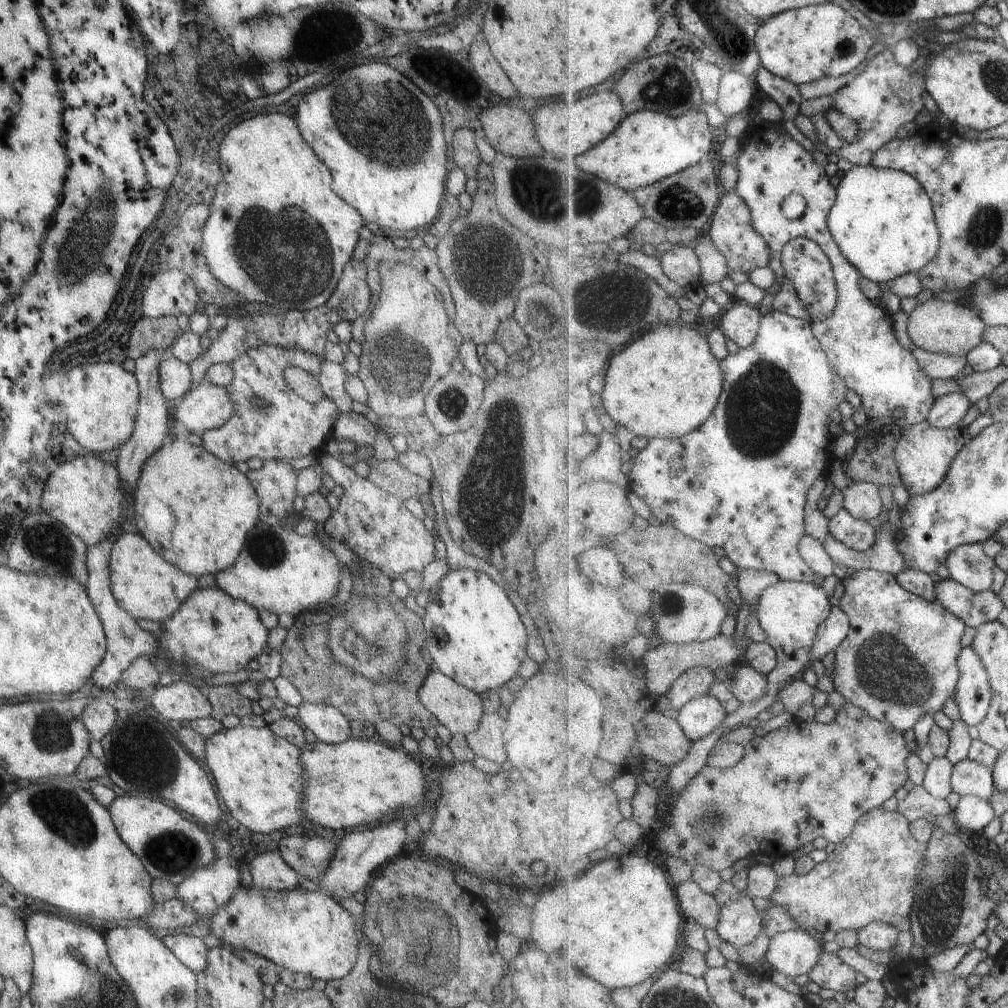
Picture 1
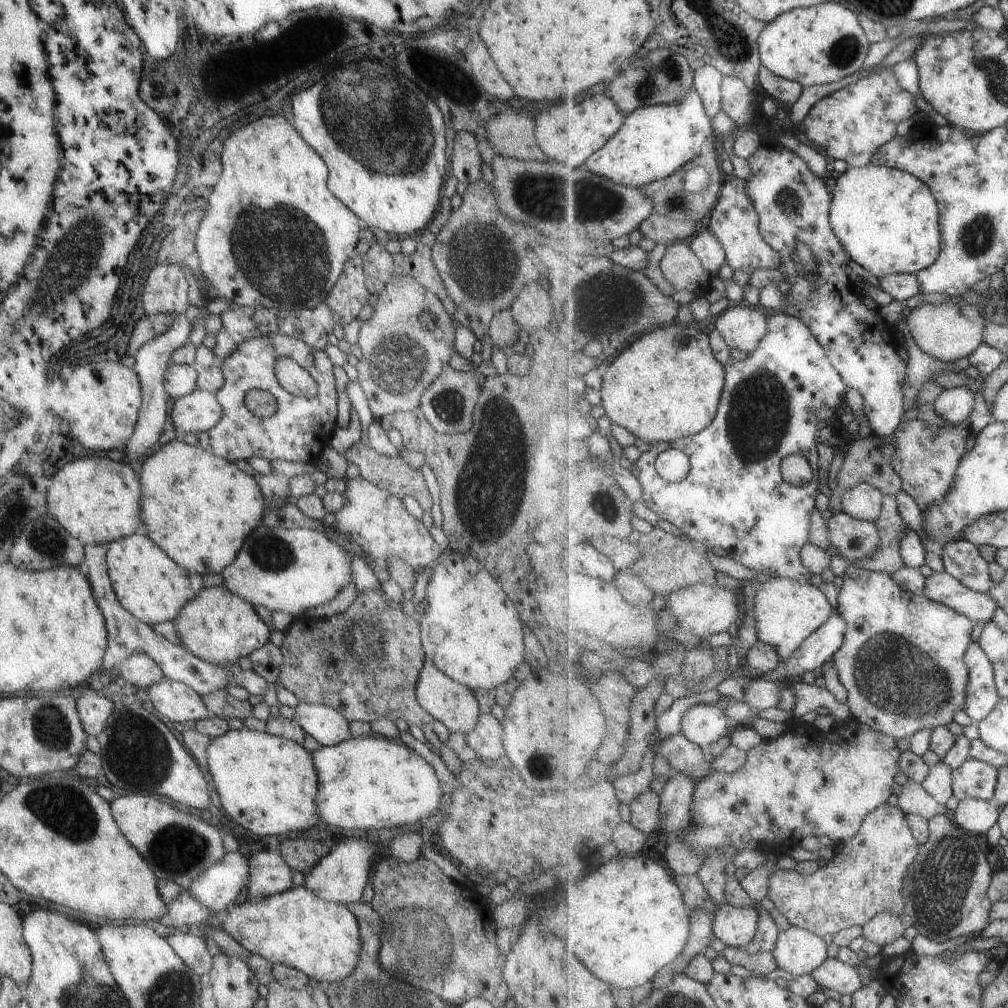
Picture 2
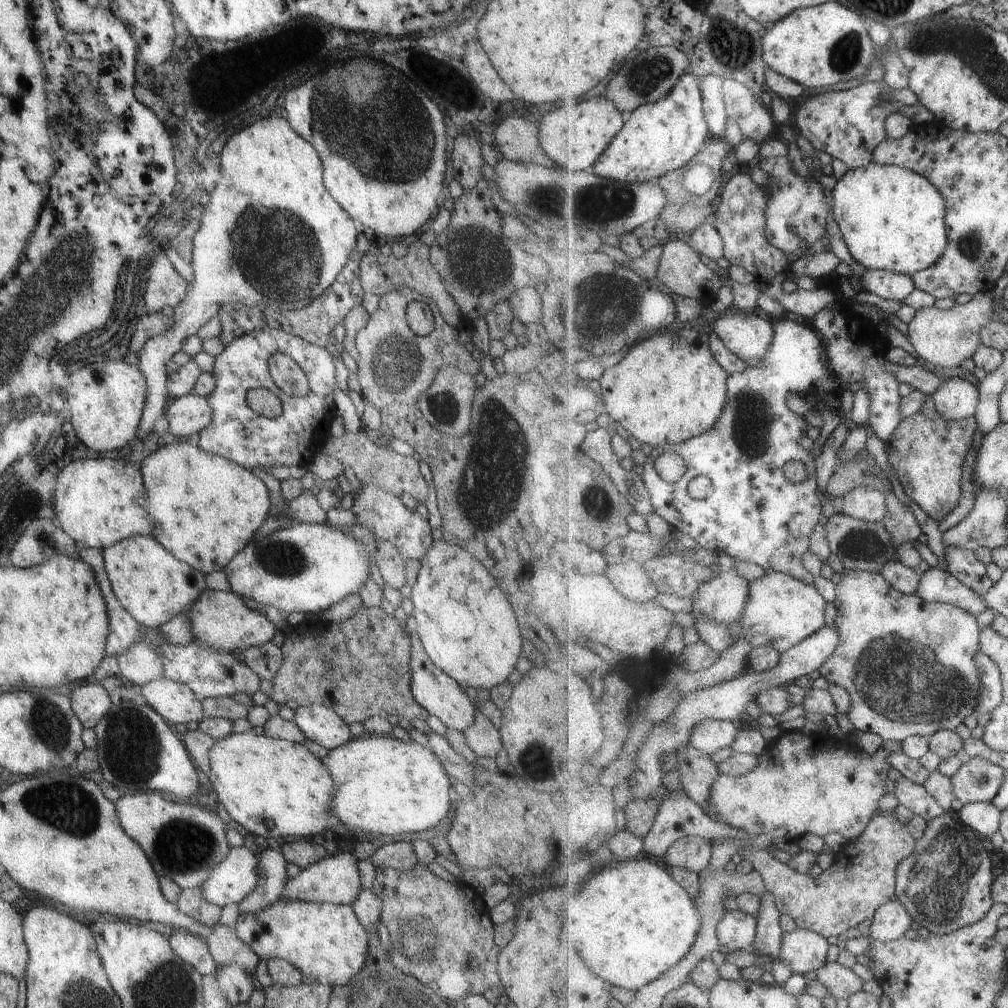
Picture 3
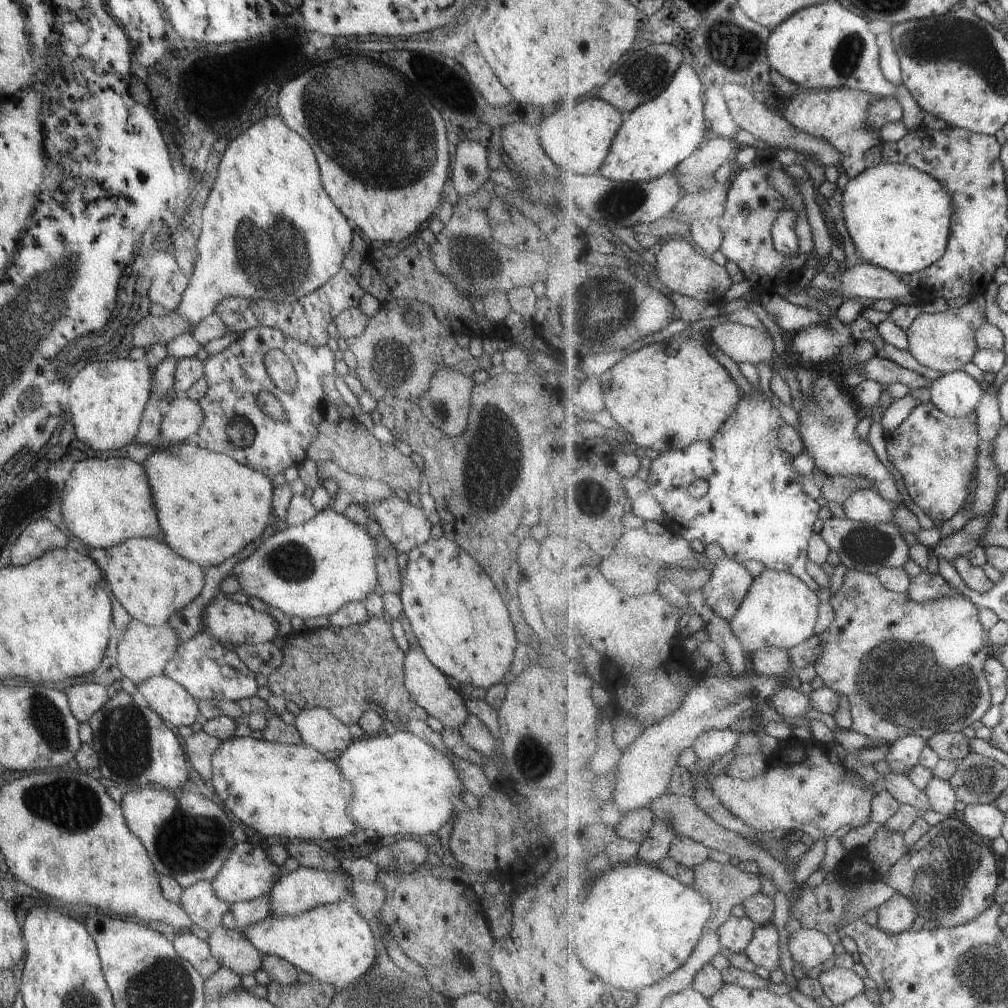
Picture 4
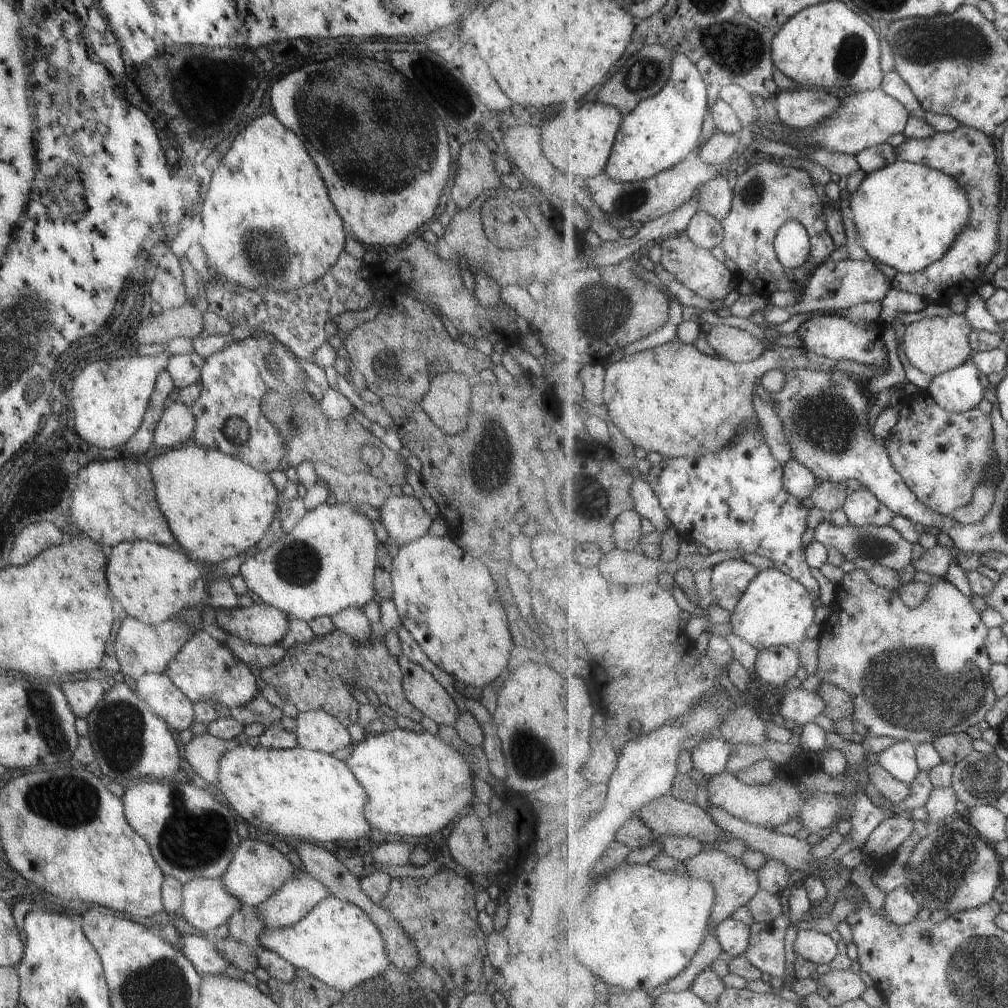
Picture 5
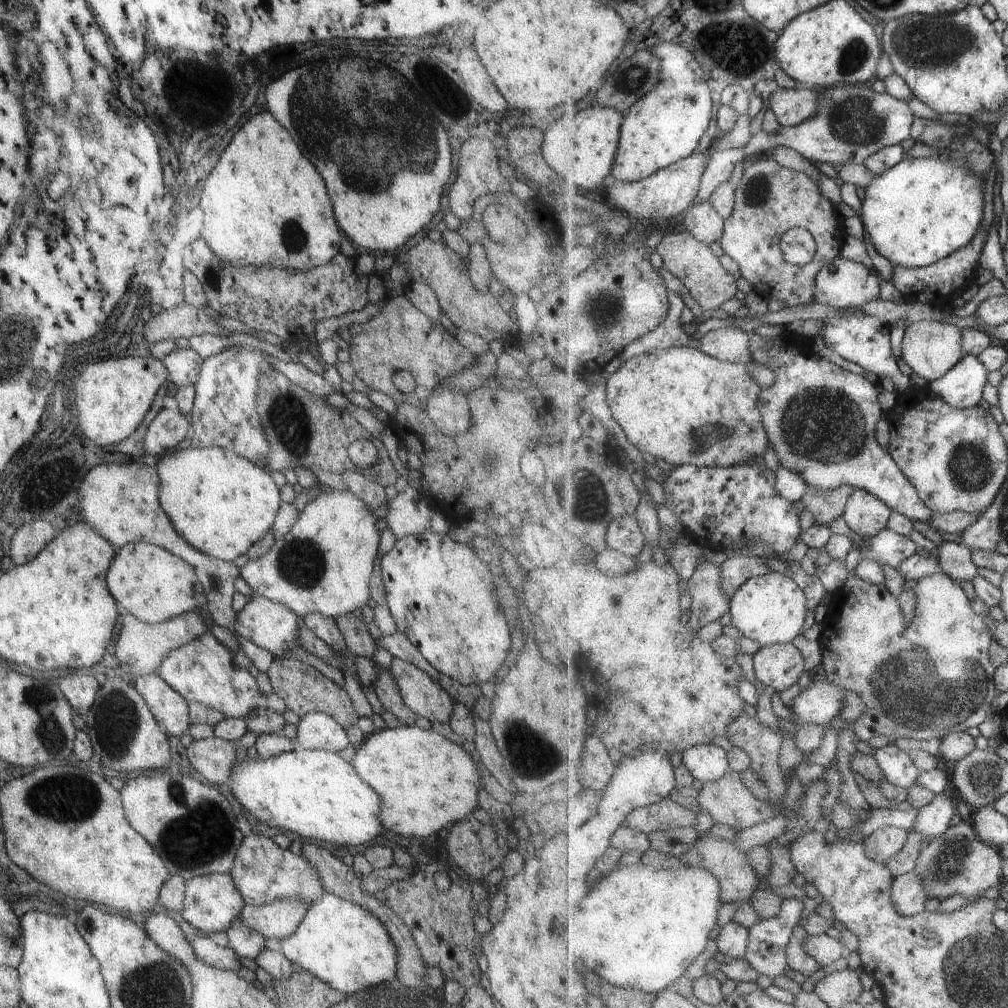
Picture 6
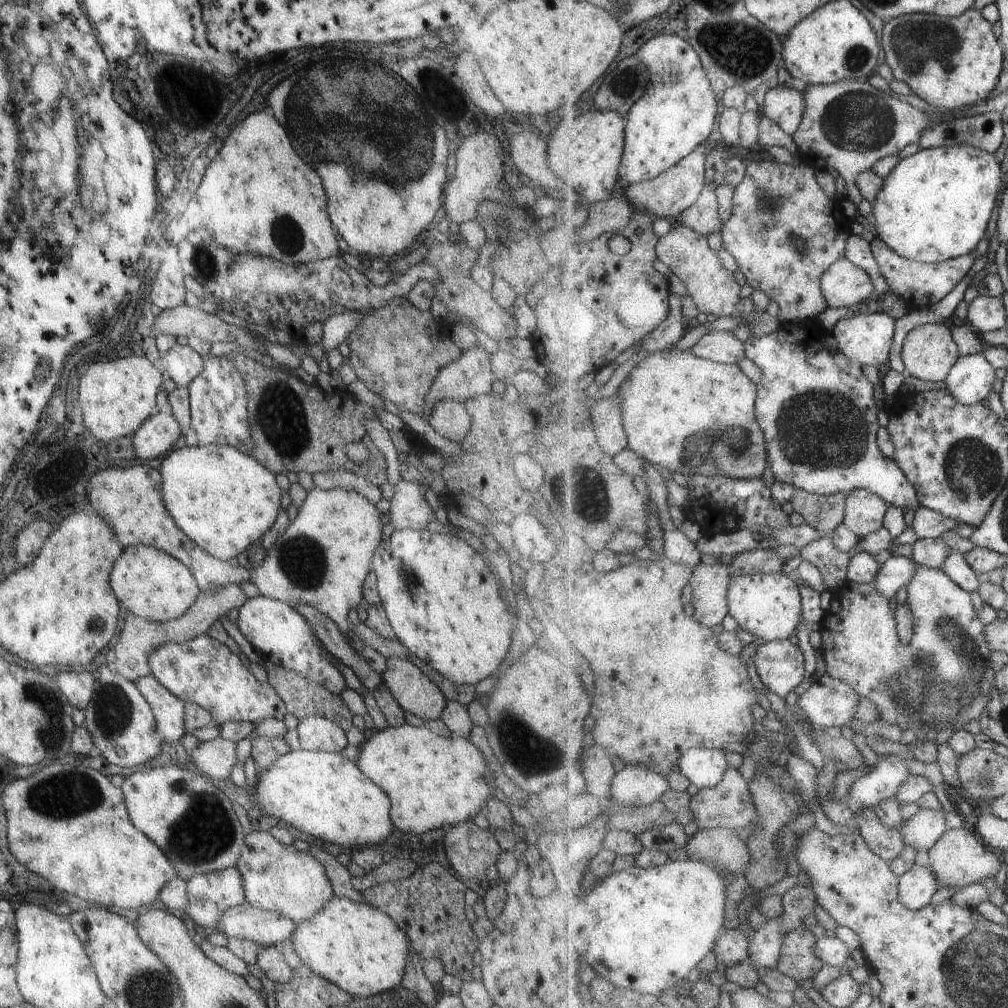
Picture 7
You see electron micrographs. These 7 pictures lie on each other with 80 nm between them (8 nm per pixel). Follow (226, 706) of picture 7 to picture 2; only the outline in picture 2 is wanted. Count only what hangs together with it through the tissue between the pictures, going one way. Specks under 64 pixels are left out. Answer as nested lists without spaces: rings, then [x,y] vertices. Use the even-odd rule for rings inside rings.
[[[108,544],[84,545],[82,560],[83,573],[88,580],[92,598],[96,602],[106,628],[106,647],[100,664],[103,671],[111,671],[122,664],[126,658],[137,651],[145,653],[162,672],[162,676],[172,681],[179,681],[203,697],[214,690],[225,691],[229,685],[241,686],[249,694],[263,696],[267,688],[266,680],[250,670],[241,670],[237,663],[224,666],[212,665],[196,656],[193,656],[185,647],[172,643],[161,635],[155,634],[151,627],[144,622],[133,618],[118,602],[110,587],[110,580],[106,571],[106,546]]]

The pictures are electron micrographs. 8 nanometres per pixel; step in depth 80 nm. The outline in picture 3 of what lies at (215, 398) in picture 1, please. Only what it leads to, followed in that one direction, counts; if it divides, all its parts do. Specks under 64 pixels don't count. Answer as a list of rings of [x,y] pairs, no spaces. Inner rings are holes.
[[[186,395],[172,398],[162,417],[162,426],[173,436],[187,437],[204,429],[213,416],[205,397]]]

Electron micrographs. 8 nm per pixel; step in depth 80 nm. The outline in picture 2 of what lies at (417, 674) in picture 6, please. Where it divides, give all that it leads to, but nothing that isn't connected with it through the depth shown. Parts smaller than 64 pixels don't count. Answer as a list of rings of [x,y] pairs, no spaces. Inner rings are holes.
[[[429,660],[423,661],[418,679],[414,688],[414,697],[418,705],[425,710],[432,719],[439,720],[450,733],[463,733],[472,729],[477,722],[480,710],[476,698],[466,686],[447,678],[440,670],[434,667]]]

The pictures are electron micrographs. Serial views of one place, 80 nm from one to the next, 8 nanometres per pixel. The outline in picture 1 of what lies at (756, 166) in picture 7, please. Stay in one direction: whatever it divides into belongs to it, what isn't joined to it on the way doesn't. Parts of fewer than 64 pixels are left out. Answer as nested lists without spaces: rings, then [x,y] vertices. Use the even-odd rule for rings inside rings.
[[[736,188],[723,194],[707,233],[719,251],[725,254],[731,271],[749,274],[757,268],[770,267],[772,248],[768,246],[760,232],[753,227],[752,211],[745,200],[736,192]]]

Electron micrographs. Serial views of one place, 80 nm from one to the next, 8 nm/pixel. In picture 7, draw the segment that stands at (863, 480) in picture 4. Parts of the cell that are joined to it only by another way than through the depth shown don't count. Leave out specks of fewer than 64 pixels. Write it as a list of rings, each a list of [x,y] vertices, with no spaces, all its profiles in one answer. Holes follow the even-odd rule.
[[[798,489],[795,492],[791,506],[793,511],[804,518],[805,523],[813,526],[813,528],[817,528],[822,535],[828,535],[835,532],[844,523],[847,498],[848,495],[843,492],[831,495],[819,495]]]

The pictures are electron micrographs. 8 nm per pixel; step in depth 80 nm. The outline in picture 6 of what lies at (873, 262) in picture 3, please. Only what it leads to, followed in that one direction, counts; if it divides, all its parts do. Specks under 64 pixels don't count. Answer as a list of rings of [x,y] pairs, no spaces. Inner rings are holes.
[[[939,154],[937,157],[931,157],[926,159],[912,159],[905,156],[904,159],[887,169],[883,173],[875,175],[873,182],[866,188],[865,195],[862,199],[860,206],[860,214],[862,215],[863,229],[866,231],[870,242],[875,248],[875,251],[889,260],[892,265],[899,265],[910,269],[923,268],[935,264],[942,258],[948,257],[953,253],[956,253],[960,248],[967,246],[973,242],[976,237],[977,231],[980,229],[980,224],[983,222],[983,216],[985,216],[985,196],[983,196],[983,180],[985,177],[981,177],[978,173],[973,173],[962,161],[953,161],[947,159],[943,154]]]

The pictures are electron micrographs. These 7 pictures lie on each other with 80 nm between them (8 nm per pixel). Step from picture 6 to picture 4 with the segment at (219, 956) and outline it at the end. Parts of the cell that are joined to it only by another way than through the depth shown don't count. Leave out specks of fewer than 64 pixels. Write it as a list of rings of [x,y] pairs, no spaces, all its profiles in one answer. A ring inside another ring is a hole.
[[[175,931],[170,935],[175,952],[189,962],[204,980],[211,976],[220,967],[220,964],[211,956],[208,944],[203,939],[191,933]]]

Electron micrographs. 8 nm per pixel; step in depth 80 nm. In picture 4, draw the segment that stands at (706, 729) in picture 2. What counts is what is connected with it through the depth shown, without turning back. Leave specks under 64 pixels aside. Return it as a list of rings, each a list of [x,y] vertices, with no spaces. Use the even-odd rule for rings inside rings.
[[[735,729],[705,731],[692,746],[697,758],[715,763],[738,746],[741,734]]]

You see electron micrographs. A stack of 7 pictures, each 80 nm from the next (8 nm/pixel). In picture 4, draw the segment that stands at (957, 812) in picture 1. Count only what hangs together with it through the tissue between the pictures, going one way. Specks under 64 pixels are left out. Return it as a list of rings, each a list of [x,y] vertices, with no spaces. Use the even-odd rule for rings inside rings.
[[[995,803],[966,805],[959,815],[974,831],[990,842],[1002,836],[1006,816]]]

